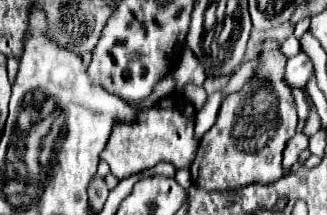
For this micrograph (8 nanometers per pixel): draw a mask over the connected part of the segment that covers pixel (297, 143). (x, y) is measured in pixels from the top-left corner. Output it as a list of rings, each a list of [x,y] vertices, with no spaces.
[[[297,132],[293,136],[293,140],[289,140],[289,144],[285,146],[285,152],[283,152],[283,168],[285,168],[285,172],[289,172],[289,168],[299,160],[299,154],[307,148],[307,144],[309,144],[309,140],[301,132]]]

